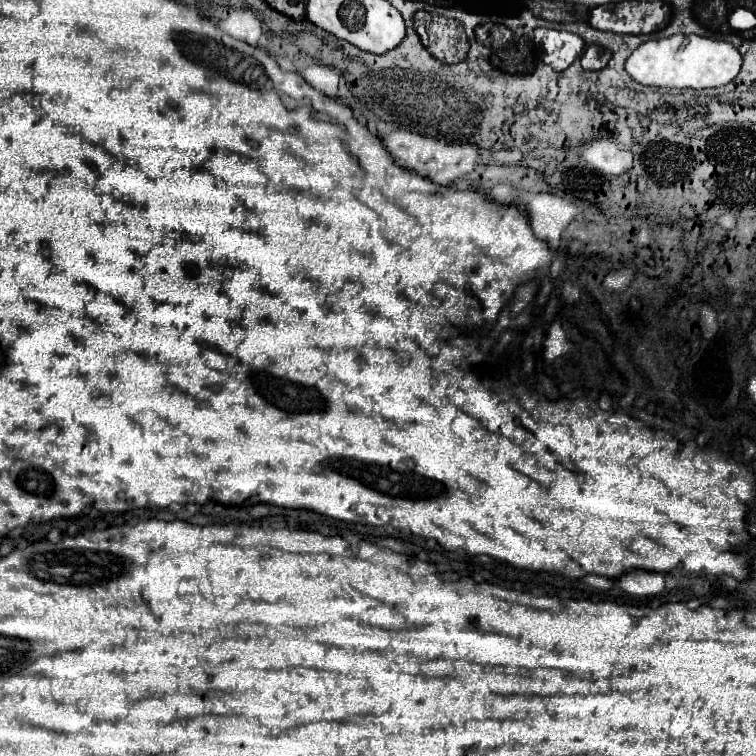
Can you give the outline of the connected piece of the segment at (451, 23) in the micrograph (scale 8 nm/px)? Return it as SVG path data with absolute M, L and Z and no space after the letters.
M416 12L414 28L426 50L444 64L456 64L466 58L468 40L458 20L434 16L428 12Z

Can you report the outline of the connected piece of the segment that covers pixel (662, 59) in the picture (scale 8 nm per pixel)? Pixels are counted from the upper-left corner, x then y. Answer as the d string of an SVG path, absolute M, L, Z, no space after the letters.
M672 34L660 40L640 44L626 60L626 72L644 86L662 88L714 88L732 82L742 68L740 52L722 40L712 40L696 34Z

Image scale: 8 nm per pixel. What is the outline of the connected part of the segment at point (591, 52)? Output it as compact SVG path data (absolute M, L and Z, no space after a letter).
M590 44L590 46L584 50L580 62L582 62L582 68L584 68L584 70L602 70L602 68L608 64L610 56L612 56L612 52L608 52L608 48Z

